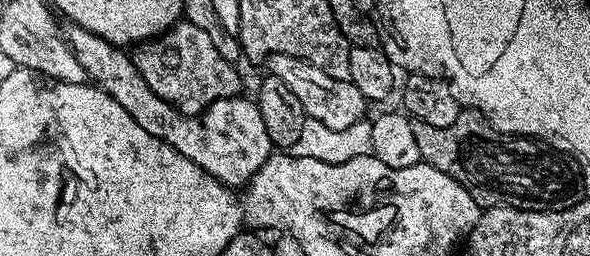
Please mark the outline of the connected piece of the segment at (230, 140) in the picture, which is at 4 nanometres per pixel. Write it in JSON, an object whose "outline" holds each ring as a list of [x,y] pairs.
{"outline":[[[70,25],[68,29],[63,35],[79,64],[85,69],[87,79],[119,100],[119,104],[123,104],[123,108],[131,112],[131,120],[139,124],[143,132],[147,132],[152,138],[163,140],[171,148],[175,148],[175,152],[187,156],[187,160],[199,164],[199,168],[215,176],[215,180],[219,180],[224,186],[244,187],[253,179],[253,174],[259,172],[270,154],[274,153],[275,147],[267,136],[263,116],[252,97],[220,98],[200,116],[180,114],[170,102],[151,92],[151,88],[135,68],[132,57],[124,49],[112,46],[110,42],[87,32],[81,26]]]}

